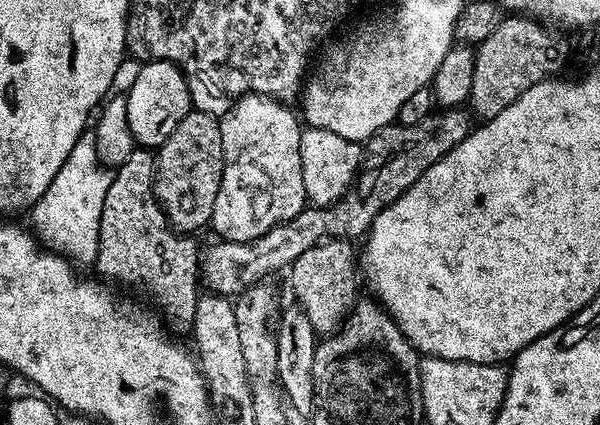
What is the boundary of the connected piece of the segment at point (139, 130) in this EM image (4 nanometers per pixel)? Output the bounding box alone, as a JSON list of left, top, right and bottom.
[126,60,192,149]

